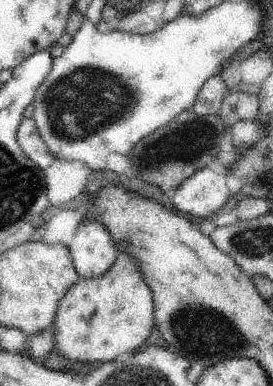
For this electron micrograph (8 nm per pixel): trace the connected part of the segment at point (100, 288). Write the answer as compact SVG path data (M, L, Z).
M126 251L117 253L116 263L100 277L77 281L61 299L56 315L52 320L54 347L60 356L67 360L79 360L94 365L95 362L111 362L134 354L151 336L154 321L154 300L151 289L142 278L140 269L132 255Z

